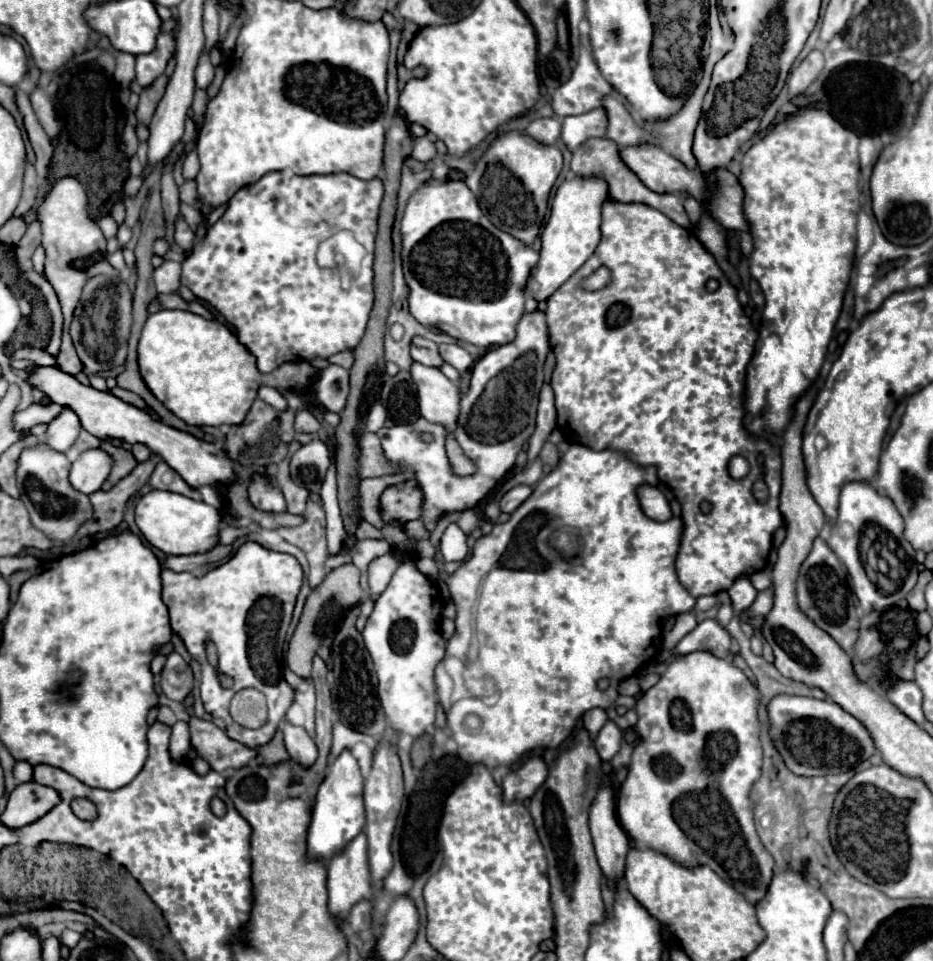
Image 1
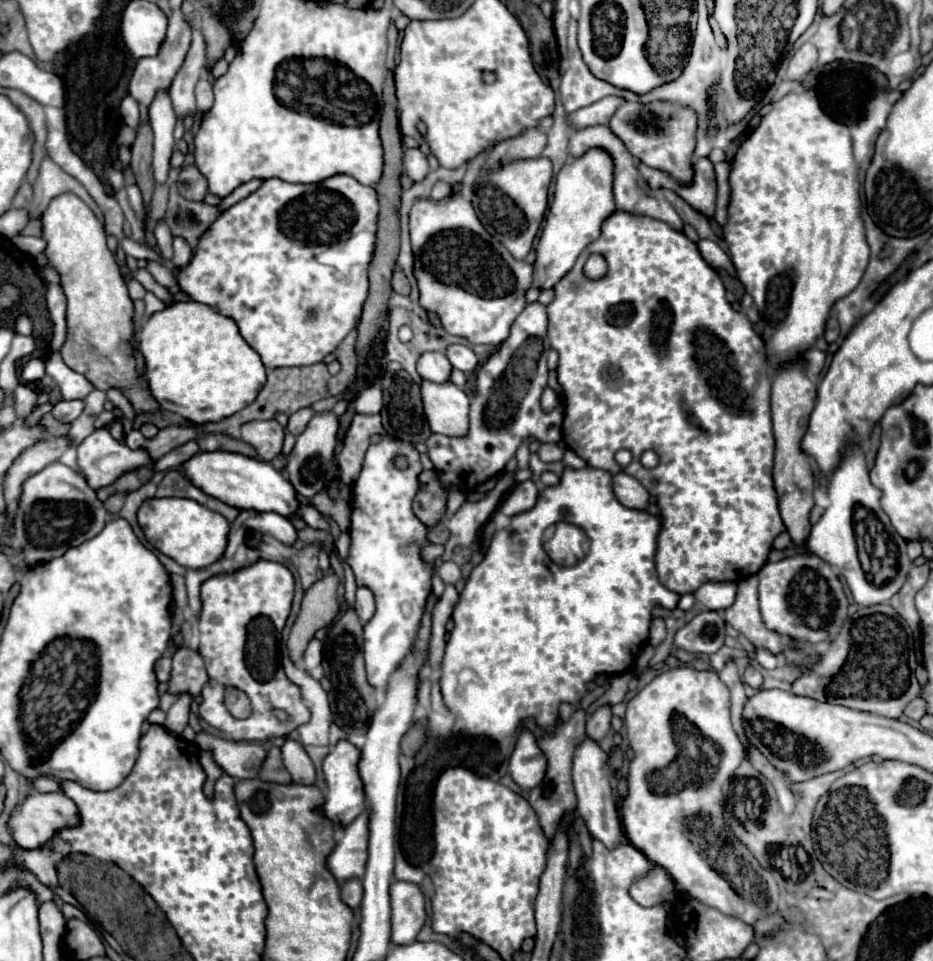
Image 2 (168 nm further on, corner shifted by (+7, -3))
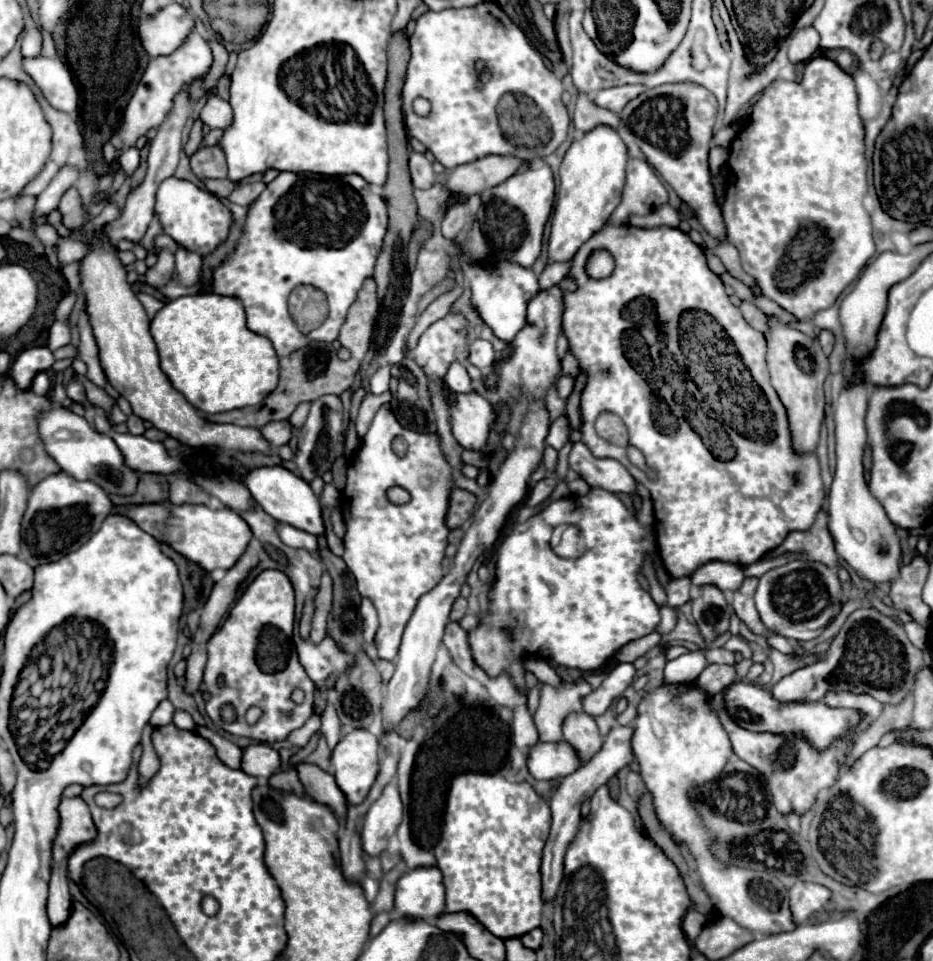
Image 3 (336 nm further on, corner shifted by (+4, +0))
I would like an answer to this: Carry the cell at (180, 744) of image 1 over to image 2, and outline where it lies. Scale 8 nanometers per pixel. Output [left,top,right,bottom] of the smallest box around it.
[164,693,190,737]

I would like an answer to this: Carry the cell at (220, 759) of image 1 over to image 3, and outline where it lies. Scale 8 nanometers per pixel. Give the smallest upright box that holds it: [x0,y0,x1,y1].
[241,744,281,778]

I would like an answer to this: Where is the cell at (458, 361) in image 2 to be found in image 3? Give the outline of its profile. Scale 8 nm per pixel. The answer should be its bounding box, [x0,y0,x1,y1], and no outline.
[469,340,497,370]

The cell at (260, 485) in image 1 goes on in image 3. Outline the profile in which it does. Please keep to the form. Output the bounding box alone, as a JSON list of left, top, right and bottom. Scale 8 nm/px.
[279,524,321,560]

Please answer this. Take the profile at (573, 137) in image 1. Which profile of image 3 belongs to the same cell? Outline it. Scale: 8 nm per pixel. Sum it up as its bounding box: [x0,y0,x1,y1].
[595,84,645,112]

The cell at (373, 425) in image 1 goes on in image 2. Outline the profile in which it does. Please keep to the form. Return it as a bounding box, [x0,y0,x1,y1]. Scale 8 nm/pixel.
[356,387,382,415]

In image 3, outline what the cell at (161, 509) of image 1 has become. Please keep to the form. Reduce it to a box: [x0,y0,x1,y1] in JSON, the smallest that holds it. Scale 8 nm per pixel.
[125,504,251,572]

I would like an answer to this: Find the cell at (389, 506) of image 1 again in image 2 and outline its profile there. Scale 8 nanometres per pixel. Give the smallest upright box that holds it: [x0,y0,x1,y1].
[412,471,448,527]

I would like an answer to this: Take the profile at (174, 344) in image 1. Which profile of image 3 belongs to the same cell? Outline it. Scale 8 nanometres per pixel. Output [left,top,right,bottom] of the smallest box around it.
[151,292,277,414]

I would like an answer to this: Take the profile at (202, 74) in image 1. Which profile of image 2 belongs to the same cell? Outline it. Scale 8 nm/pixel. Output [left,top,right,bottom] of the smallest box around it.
[196,77,214,111]

